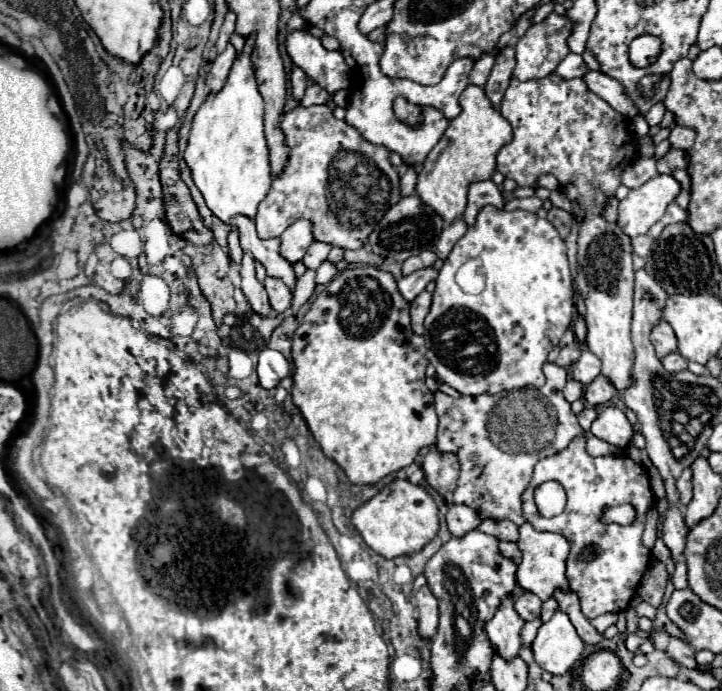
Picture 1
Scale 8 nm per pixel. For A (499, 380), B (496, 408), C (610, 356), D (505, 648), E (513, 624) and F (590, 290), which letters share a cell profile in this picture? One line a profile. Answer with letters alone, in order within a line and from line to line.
A
B
C F
D E

